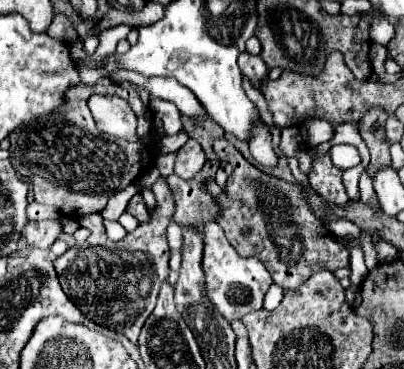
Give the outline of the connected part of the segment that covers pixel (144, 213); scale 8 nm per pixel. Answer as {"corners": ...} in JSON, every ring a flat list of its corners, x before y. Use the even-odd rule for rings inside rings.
{"corners":[[135,194,135,196,129,200,129,204,127,204,127,212,133,214,139,222,147,222,147,220,149,220,149,210,147,210,147,206,145,206,141,194]]}

